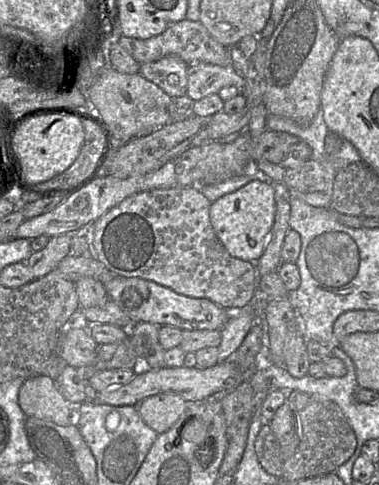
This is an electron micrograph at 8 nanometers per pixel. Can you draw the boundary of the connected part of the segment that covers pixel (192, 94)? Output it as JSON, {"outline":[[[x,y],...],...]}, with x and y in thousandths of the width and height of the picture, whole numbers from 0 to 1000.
{"outline":[[[525,130],[501,134],[493,146],[491,196],[520,210],[536,202],[573,194],[586,181],[617,177],[633,194],[644,194],[646,163],[625,151],[615,132],[599,136]]]}

